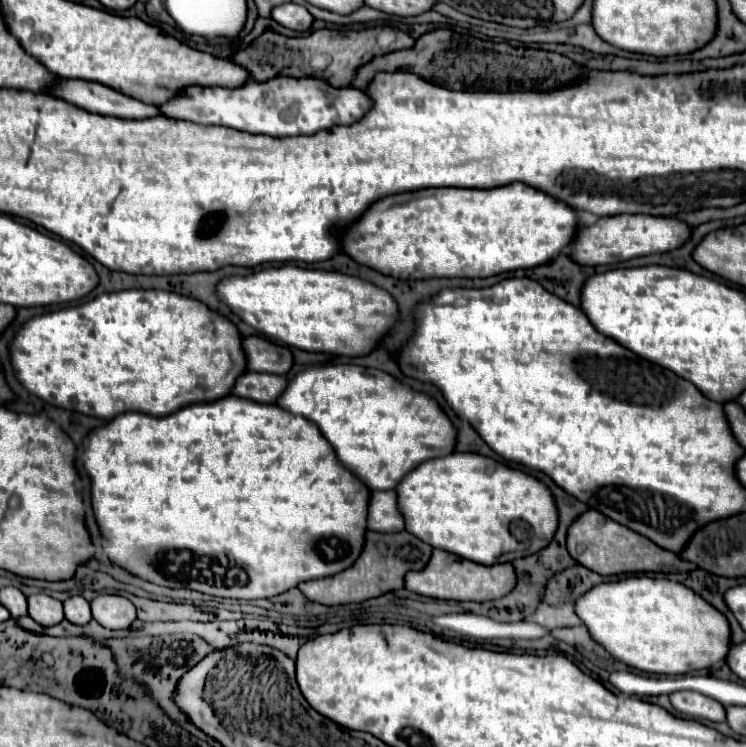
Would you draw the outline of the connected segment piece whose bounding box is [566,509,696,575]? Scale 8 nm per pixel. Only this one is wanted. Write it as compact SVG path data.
M594 509L584 511L578 515L572 525L568 527L566 537L566 549L572 555L572 559L590 571L596 571L600 575L622 575L622 573L648 573L648 571L660 571L660 573L678 573L678 571L692 571L696 569L692 563L680 559L676 553L666 551L646 539L644 535L638 535L636 531L608 519L602 515L602 533L600 533L600 513Z

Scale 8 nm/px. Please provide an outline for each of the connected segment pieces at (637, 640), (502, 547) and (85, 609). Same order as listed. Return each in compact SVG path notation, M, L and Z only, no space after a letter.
M628 577L622 581L608 581L594 585L576 599L574 613L588 629L592 641L602 645L614 659L644 673L684 675L690 671L698 671L724 659L724 651L728 651L730 645L730 627L726 617L712 605L708 605L692 589L668 579Z
M450 453L446 457L428 459L412 469L396 487L398 509L404 515L404 527L424 543L448 553L472 559L474 563L504 563L524 555L532 555L552 539L558 523L552 493L534 477L512 469L490 457L476 453Z
M80 595L68 597L64 601L64 615L74 625L86 625L92 619L92 615L90 615L90 603L84 597L80 597Z

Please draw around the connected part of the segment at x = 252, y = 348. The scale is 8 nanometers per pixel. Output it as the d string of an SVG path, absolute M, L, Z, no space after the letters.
M242 337L242 351L248 371L286 375L292 367L292 353L288 347L276 347L264 337Z

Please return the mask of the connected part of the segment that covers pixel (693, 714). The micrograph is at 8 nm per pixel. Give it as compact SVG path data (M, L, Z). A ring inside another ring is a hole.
M676 691L670 695L670 703L690 719L724 721L724 705L708 699L706 695L698 695L696 691Z

